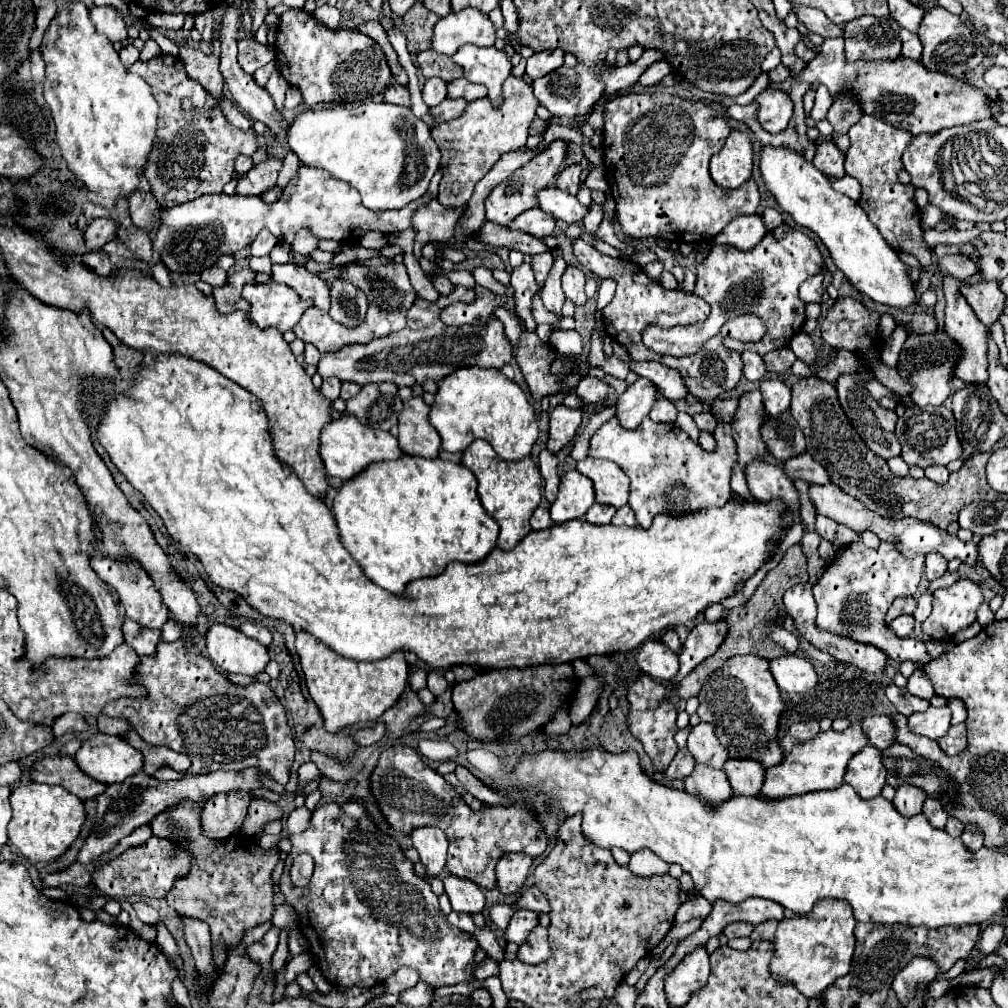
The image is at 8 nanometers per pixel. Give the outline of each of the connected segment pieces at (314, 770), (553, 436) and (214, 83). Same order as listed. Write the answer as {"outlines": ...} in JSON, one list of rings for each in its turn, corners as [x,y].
{"outlines":[[[[309,761],[301,765],[298,770],[298,777],[300,777],[300,785],[297,786],[294,797],[297,796],[298,790],[301,786],[315,780],[317,777],[322,777],[322,774],[317,766],[312,761]]],[[[557,406],[549,414],[549,440],[547,440],[547,450],[549,452],[559,452],[577,432],[581,424],[581,410],[571,410],[567,406]]],[[[179,46],[179,58],[185,64],[185,70],[195,78],[209,94],[217,98],[223,96],[223,76],[219,70],[220,57],[217,54],[203,54],[193,46]]]]}

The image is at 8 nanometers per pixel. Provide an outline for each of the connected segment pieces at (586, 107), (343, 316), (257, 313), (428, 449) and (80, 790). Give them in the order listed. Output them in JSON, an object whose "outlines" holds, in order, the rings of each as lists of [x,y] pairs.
{"outlines":[[[[577,64],[575,68],[561,66],[559,70],[535,80],[531,86],[533,86],[533,94],[539,100],[539,104],[545,106],[551,112],[551,116],[555,116],[555,118],[585,116],[587,112],[591,112],[595,102],[603,96],[603,84],[583,64]]],[[[335,280],[331,286],[331,310],[329,316],[343,326],[357,326],[367,312],[365,294],[349,282]]],[[[269,280],[265,284],[245,284],[241,296],[251,304],[247,318],[259,328],[275,326],[279,332],[291,330],[311,302],[303,302],[283,282]]],[[[409,398],[403,402],[403,410],[399,414],[399,446],[405,454],[437,458],[441,450],[441,436],[427,422],[429,406],[419,398]]],[[[63,754],[45,756],[39,762],[35,762],[31,770],[31,780],[43,784],[59,784],[81,800],[95,798],[105,790],[105,784],[85,778],[79,766],[75,766],[75,760]]]]}

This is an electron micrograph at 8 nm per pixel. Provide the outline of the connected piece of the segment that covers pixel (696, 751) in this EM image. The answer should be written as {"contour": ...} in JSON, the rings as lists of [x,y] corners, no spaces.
{"contour":[[[701,722],[697,724],[689,738],[687,738],[687,748],[693,754],[695,762],[707,762],[709,766],[723,766],[729,758],[727,750],[719,744],[715,736],[715,724],[711,722]]]}

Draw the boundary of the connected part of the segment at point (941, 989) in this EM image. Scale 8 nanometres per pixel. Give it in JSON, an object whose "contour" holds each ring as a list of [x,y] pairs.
{"contour":[[[934,980],[929,984],[929,992],[927,998],[940,998],[951,989],[951,984],[948,980]]]}

